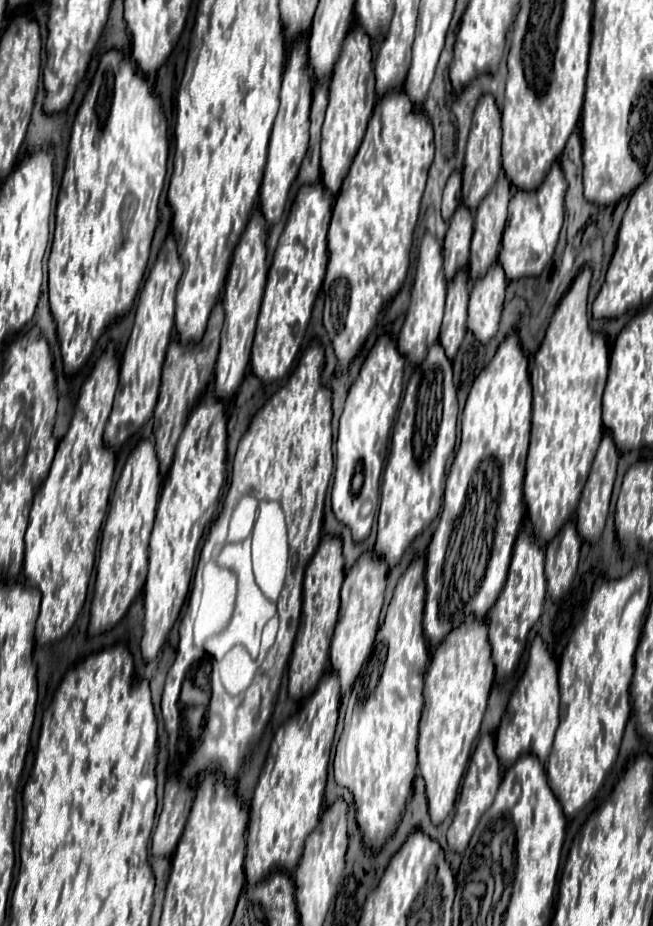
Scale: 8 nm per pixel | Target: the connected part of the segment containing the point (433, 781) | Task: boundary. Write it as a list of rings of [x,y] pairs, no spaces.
[[[469,616],[459,628],[451,630],[445,642],[433,652],[425,678],[425,706],[419,724],[419,772],[425,778],[429,816],[433,824],[441,824],[455,806],[457,792],[465,768],[469,764],[473,742],[479,734],[493,686],[495,666],[491,662],[491,646],[487,626]]]

